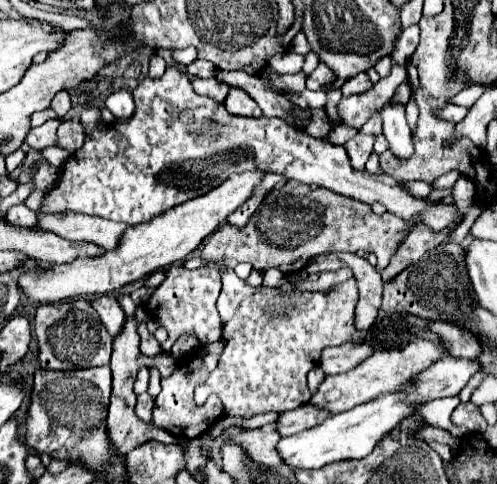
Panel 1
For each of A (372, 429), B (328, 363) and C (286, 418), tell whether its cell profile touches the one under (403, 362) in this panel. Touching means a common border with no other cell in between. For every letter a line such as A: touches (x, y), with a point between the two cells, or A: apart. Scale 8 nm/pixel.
A: touches (364, 403)
B: touches (352, 368)
C: touches (318, 407)

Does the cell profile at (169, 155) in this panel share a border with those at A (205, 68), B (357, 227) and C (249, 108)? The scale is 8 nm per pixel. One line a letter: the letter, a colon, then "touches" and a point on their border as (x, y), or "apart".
A: touches (187, 73)
B: touches (351, 198)
C: touches (239, 115)

